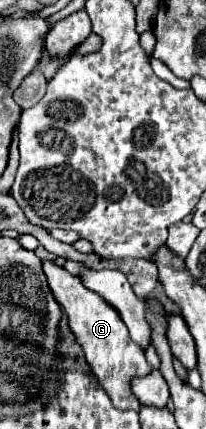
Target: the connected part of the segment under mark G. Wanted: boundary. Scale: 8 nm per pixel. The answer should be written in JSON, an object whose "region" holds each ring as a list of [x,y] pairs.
{"region":[[[45,259],[43,271],[47,275],[49,287],[57,299],[57,303],[63,307],[63,311],[69,317],[69,327],[75,333],[79,345],[83,347],[85,359],[91,365],[93,375],[105,387],[113,405],[117,409],[139,409],[139,401],[137,401],[137,397],[133,397],[133,393],[129,389],[129,377],[149,373],[151,365],[147,363],[143,349],[137,343],[133,343],[133,339],[129,337],[127,325],[123,323],[117,309],[111,307],[105,299],[101,299],[99,293],[87,289],[83,285],[81,277],[71,275],[65,267],[57,265],[55,261]]]}

